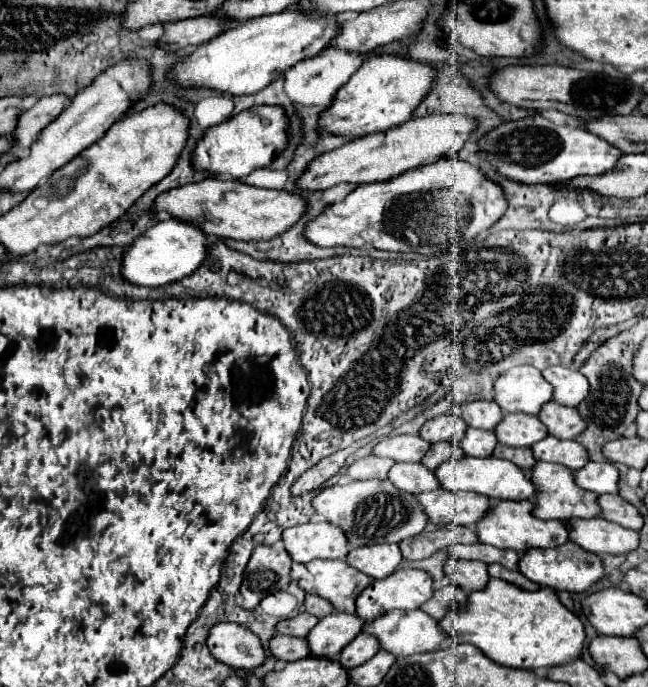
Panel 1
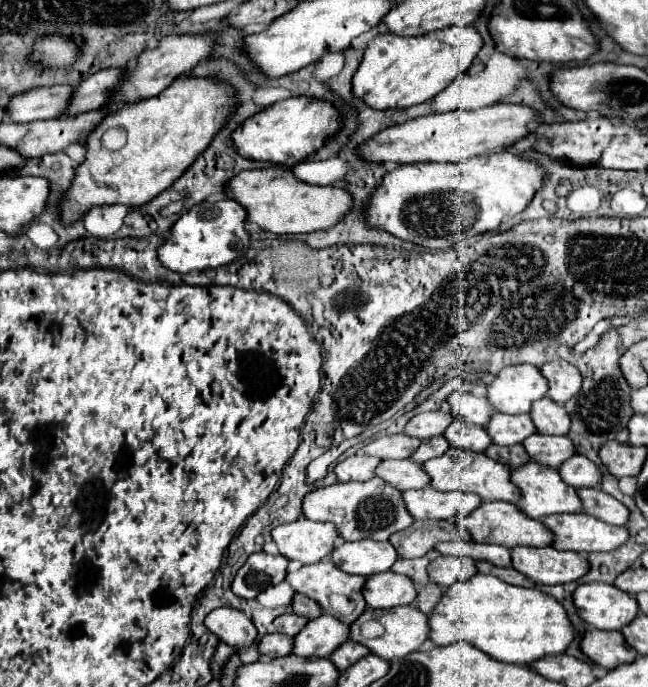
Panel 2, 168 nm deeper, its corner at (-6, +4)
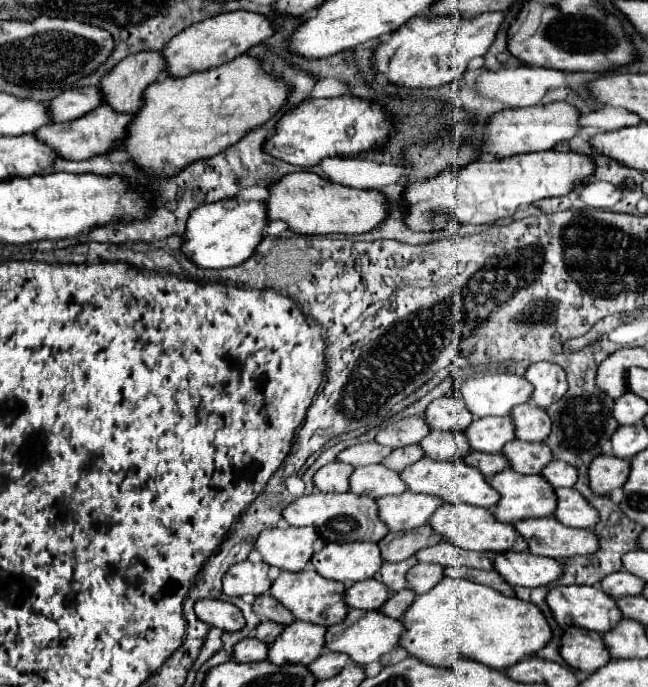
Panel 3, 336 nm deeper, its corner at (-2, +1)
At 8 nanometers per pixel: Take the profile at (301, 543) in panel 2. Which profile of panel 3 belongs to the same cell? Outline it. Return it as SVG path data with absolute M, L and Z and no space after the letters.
M311 526L305 528L271 528L263 530L253 548L263 556L263 562L287 572L301 572L307 568L313 544L319 540Z

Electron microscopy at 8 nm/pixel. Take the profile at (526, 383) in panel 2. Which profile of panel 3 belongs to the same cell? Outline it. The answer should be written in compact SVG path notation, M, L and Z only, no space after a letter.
M489 374L455 384L455 396L477 418L509 416L513 406L531 398L531 384L515 374Z

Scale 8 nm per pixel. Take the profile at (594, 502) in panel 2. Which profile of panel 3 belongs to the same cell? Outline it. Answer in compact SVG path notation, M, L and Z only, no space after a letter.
M559 488L557 494L557 508L553 516L571 528L591 528L599 520L595 508L575 490L575 488Z

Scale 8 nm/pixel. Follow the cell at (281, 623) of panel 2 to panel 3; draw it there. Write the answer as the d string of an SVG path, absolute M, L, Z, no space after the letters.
M263 620L257 628L255 628L255 638L265 642L265 644L271 644L275 640L275 636L279 636L279 630L283 630L283 626L275 624L275 622L267 622Z

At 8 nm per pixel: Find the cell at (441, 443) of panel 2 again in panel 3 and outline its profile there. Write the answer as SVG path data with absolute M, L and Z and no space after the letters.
M413 444L413 446L405 446L405 448L393 450L387 458L381 460L381 464L387 466L387 468L391 468L391 470L395 470L395 472L401 472L401 470L407 468L409 464L417 462L421 456L423 456L423 452L419 450L417 444Z

